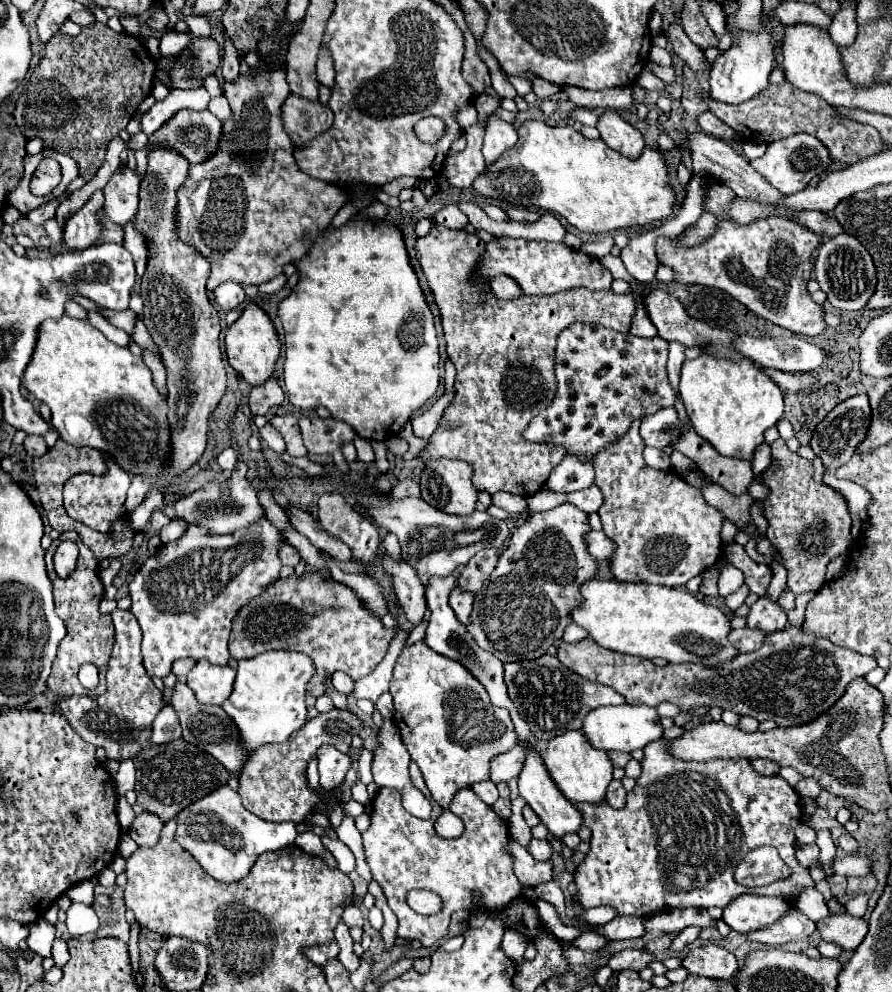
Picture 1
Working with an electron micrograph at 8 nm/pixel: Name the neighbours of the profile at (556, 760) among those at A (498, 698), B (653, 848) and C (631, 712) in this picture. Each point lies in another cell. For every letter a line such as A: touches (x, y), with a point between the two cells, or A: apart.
A: apart
B: touches (590, 802)
C: touches (592, 744)

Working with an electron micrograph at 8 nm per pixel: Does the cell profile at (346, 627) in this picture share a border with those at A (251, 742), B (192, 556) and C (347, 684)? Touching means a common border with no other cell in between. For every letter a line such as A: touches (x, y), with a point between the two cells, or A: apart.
A: touches (289, 651)
B: touches (240, 609)
C: touches (344, 674)

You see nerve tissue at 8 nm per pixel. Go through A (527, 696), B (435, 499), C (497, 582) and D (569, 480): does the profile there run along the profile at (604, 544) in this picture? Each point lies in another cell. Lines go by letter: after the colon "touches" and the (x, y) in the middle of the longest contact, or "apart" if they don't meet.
A: apart
B: apart
C: touches (586, 547)
D: apart

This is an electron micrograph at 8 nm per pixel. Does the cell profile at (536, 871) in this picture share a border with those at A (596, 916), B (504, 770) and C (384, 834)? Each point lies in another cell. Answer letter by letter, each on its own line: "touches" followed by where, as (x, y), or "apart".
A: apart
B: apart
C: touches (513, 864)

